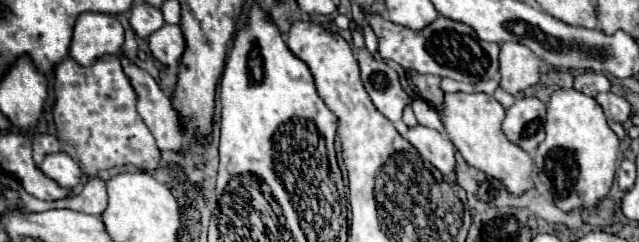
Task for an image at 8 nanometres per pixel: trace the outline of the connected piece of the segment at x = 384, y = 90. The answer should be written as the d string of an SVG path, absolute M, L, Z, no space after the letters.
M367 48L357 52L357 62L361 68L363 86L375 108L391 122L401 120L409 96L401 88L395 68L375 60Z

